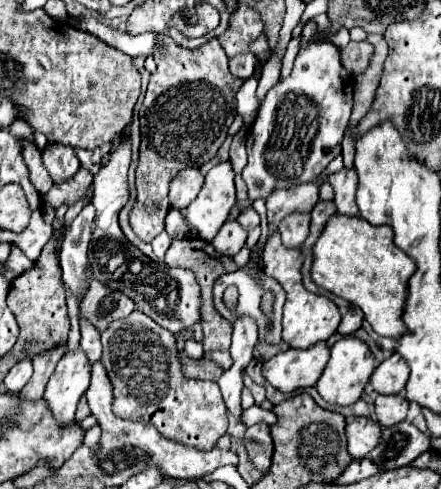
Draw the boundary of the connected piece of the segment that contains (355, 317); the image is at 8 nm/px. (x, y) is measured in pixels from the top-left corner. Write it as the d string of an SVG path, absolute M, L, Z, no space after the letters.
M349 307L349 311L343 315L343 321L337 329L337 333L341 335L351 335L355 333L359 327L361 327L361 321L363 321L363 313L359 307Z

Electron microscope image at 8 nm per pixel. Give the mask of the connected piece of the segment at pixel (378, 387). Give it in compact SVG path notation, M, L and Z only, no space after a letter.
M393 353L389 359L375 367L369 383L373 391L381 395L397 395L405 387L407 377L409 377L407 361L399 353Z

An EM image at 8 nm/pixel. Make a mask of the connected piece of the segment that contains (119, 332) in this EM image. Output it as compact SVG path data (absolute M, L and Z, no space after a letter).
M135 309L125 319L117 319L111 325L107 325L107 329L101 333L101 343L101 363L105 361L105 369L115 391L113 413L131 421L149 421L161 435L183 445L191 445L203 451L209 451L217 445L219 437L223 437L227 431L227 407L223 403L219 385L215 381L195 381L183 377L181 363L177 359L175 339L167 329L159 327L151 317Z

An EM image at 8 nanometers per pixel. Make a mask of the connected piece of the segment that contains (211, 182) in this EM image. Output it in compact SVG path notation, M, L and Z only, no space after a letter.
M231 163L215 165L207 175L197 199L185 209L187 219L199 229L201 239L211 241L221 225L227 221L235 205L235 183Z

